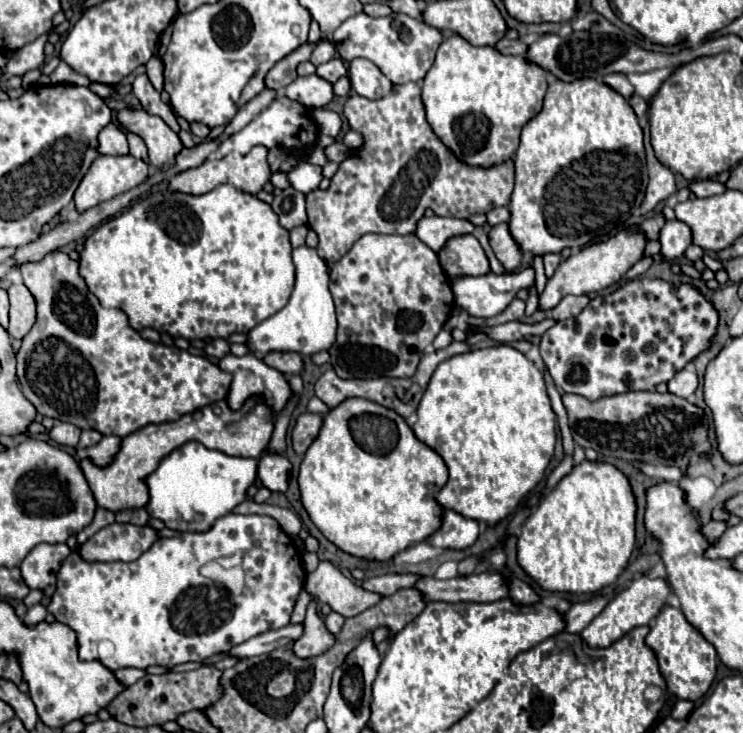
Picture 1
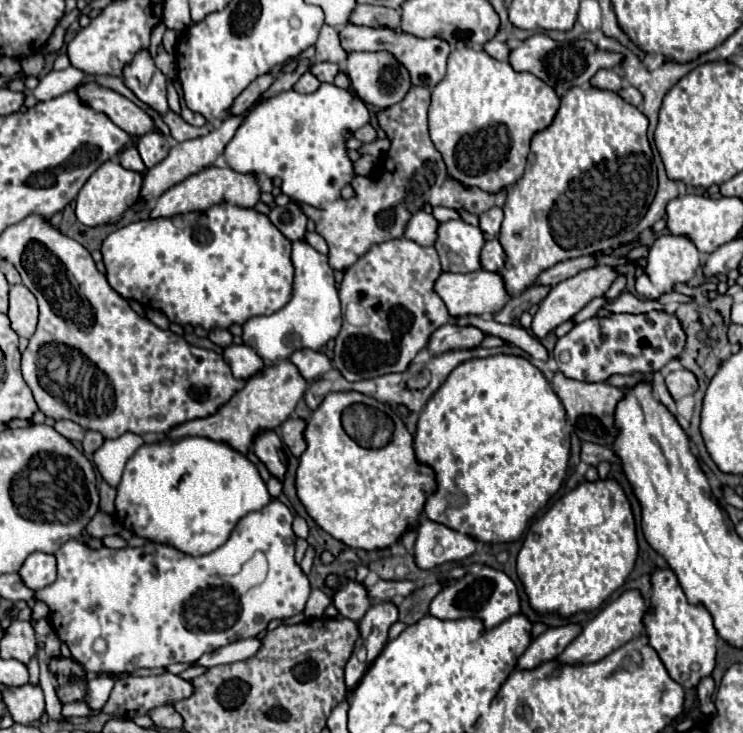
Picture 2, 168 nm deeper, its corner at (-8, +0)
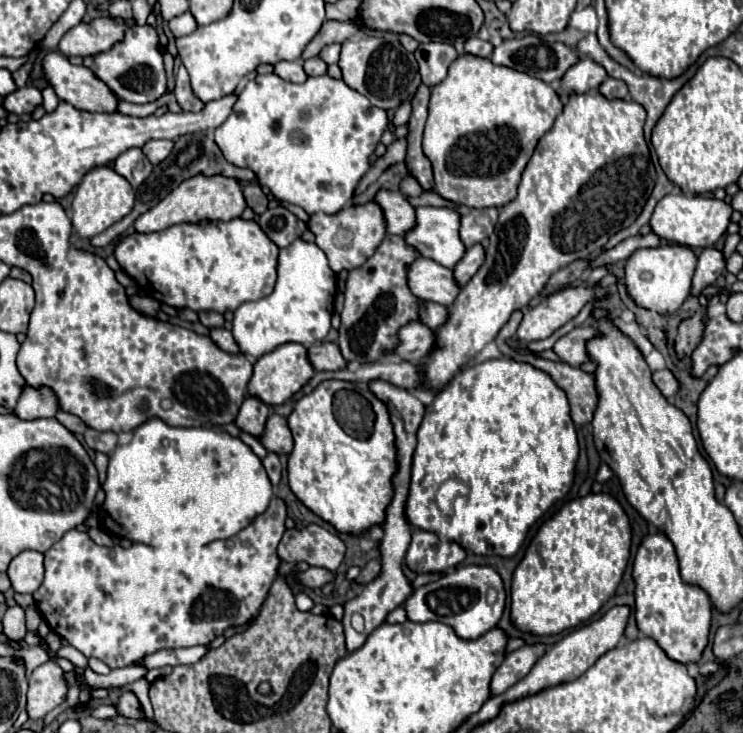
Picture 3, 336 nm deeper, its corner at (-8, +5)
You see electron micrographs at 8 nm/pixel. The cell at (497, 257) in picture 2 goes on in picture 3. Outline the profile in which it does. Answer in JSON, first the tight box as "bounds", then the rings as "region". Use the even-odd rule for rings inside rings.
{"bounds":[453,245,485,287],"region":[[[473,245],[471,249],[467,249],[463,259],[453,267],[455,283],[459,287],[463,287],[477,273],[477,269],[483,265],[483,259],[485,259],[485,251],[481,245]]]}

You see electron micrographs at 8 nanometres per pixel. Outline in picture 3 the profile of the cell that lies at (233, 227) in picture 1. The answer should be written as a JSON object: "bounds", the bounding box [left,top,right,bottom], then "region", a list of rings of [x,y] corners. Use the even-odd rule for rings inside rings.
{"bounds":[115,219,279,313],"region":[[[233,219],[227,223],[205,223],[205,225],[181,223],[149,235],[133,233],[123,241],[119,241],[115,247],[115,259],[119,261],[123,271],[129,277],[133,277],[149,297],[167,303],[171,307],[187,307],[193,311],[219,311],[219,313],[225,313],[227,309],[235,311],[241,303],[271,295],[277,275],[277,255],[279,247],[275,247],[275,243],[267,239],[267,235],[259,229],[259,225],[255,221],[243,219]]]}

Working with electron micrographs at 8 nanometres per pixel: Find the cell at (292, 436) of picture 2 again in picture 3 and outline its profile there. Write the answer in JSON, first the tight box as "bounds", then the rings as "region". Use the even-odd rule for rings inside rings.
{"bounds":[257,413,293,455],"region":[[[275,413],[269,415],[267,423],[265,423],[265,431],[261,433],[261,437],[257,437],[259,443],[271,451],[271,453],[285,453],[289,455],[291,449],[293,449],[293,437],[291,437],[291,431],[289,431],[289,425],[287,425],[287,419],[285,417],[279,417]]]}

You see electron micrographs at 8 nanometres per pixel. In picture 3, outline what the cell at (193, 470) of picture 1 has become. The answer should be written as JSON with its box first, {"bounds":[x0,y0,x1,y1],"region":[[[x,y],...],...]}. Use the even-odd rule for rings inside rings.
{"bounds":[102,417,273,547],"region":[[[151,417],[135,427],[133,439],[127,445],[117,445],[109,455],[103,491],[105,503],[102,505],[102,525],[105,529],[121,538],[151,547],[201,547],[217,539],[233,537],[257,515],[261,515],[273,497],[273,489],[261,459],[239,437],[203,427],[171,427],[157,417]]]}

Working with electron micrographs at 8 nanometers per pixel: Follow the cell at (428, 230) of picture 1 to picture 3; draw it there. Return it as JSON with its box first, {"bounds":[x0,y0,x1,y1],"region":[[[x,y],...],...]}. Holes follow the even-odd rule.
{"bounds":[373,189,415,235],"region":[[[379,189],[373,201],[379,203],[383,211],[387,233],[405,235],[415,225],[415,209],[409,205],[405,195],[397,191],[389,191],[389,189]]]}

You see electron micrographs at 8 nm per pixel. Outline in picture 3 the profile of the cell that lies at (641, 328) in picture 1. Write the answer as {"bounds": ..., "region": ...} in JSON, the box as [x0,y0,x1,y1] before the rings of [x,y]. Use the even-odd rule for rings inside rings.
{"bounds":[553,325,597,367],"region":[[[587,325],[587,327],[577,327],[577,329],[573,329],[571,333],[559,337],[557,343],[553,345],[553,351],[555,351],[565,363],[569,363],[569,365],[573,365],[573,367],[579,367],[581,363],[589,361],[589,355],[587,355],[587,351],[585,351],[585,341],[587,341],[589,337],[593,337],[595,333],[597,333],[597,331],[595,331],[595,327],[591,327],[591,325]]]}

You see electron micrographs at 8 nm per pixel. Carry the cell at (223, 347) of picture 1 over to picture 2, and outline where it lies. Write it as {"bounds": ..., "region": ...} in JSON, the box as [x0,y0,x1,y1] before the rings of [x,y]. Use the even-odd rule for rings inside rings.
{"bounds":[209,330,233,348],"region":[[[213,330],[209,334],[209,340],[221,348],[227,348],[233,342],[233,335],[229,330]]]}

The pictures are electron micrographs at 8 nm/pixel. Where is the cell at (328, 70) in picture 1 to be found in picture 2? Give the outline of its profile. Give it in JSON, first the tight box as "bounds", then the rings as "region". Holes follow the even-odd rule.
{"bounds":[311,62,339,82],"region":[[[321,62],[321,64],[313,64],[311,72],[319,78],[319,82],[333,82],[335,76],[339,74],[339,66],[331,64],[331,62]]]}

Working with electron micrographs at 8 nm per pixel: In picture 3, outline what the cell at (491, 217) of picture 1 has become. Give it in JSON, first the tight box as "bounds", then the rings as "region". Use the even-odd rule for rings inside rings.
{"bounds":[461,209,497,249],"region":[[[471,209],[467,215],[461,215],[461,241],[469,249],[475,243],[481,243],[489,233],[493,231],[493,225],[497,221],[497,209]]]}

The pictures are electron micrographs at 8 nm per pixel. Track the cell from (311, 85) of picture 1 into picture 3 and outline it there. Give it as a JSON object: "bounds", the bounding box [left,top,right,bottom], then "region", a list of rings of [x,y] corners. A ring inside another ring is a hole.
{"bounds":[273,61,307,83],"region":[[[279,61],[273,65],[273,73],[291,83],[303,83],[307,79],[299,61]]]}

